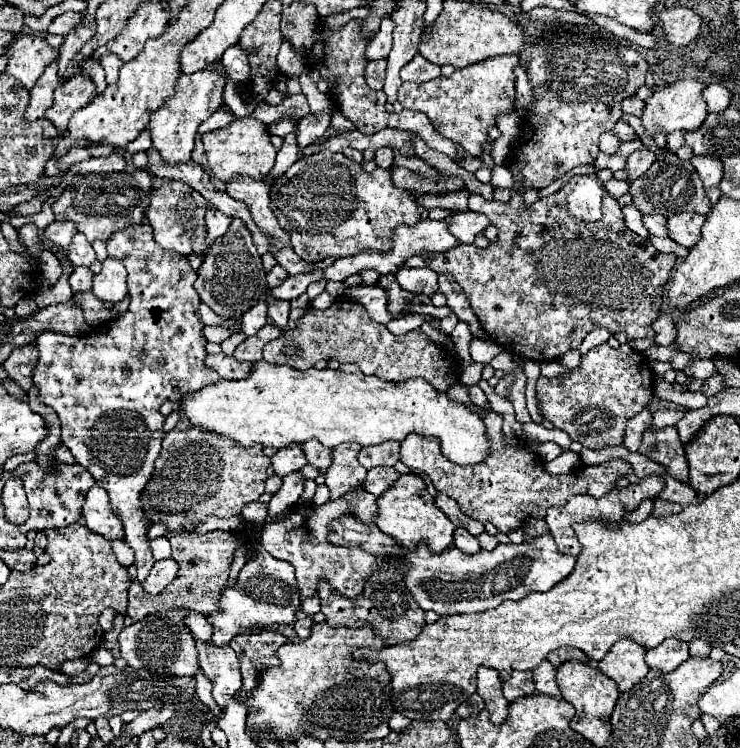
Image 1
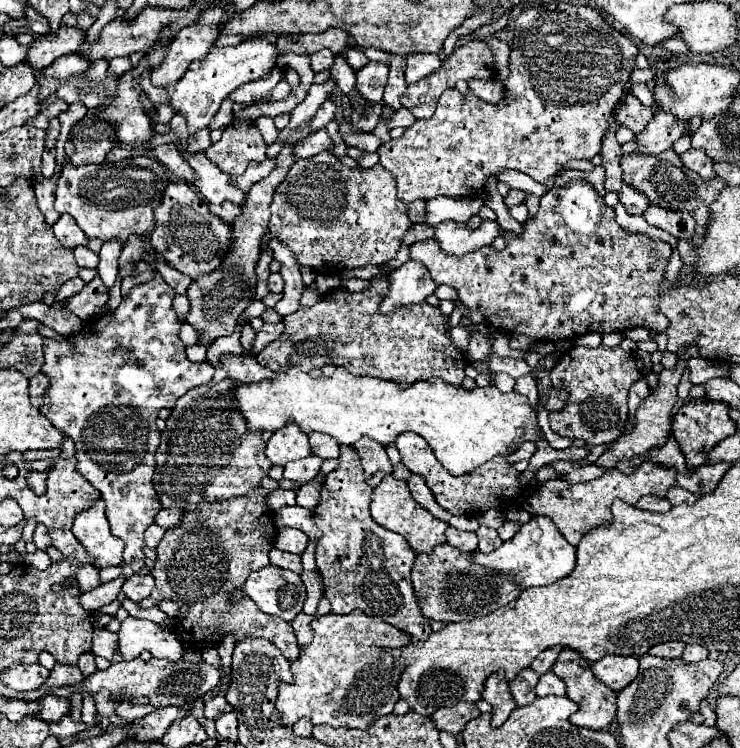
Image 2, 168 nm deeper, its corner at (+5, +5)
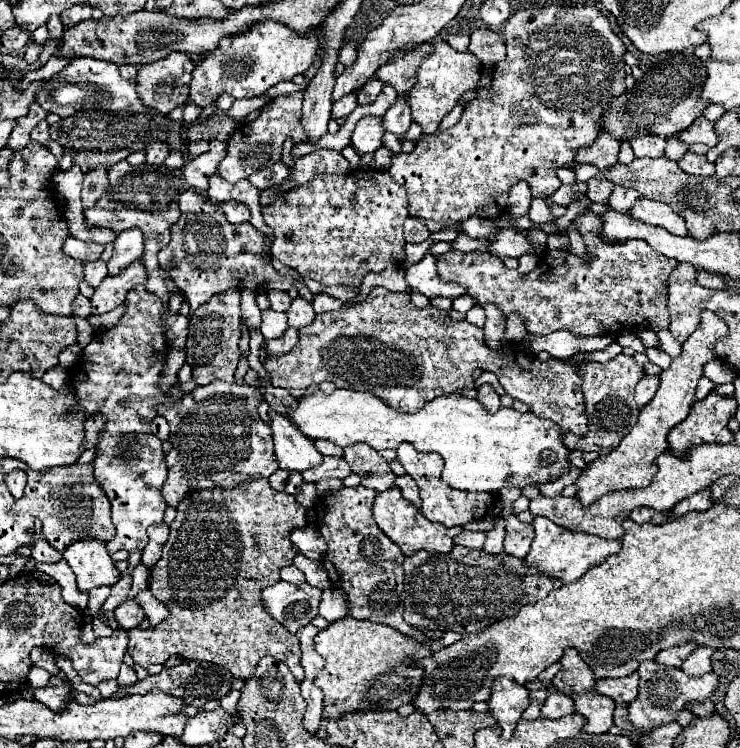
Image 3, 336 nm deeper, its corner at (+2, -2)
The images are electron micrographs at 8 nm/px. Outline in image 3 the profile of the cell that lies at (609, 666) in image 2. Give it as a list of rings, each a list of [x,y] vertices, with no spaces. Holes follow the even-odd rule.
[[[629,674],[623,678],[611,678],[611,680],[597,680],[595,690],[607,698],[611,698],[617,704],[631,704],[637,698],[637,674]]]

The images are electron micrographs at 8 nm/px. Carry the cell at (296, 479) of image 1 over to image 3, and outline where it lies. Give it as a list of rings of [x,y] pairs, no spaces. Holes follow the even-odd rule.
[[[327,456],[327,458],[323,458],[323,464],[319,468],[303,472],[303,478],[305,478],[305,482],[319,482],[319,480],[327,480],[327,478],[347,478],[349,474],[351,474],[351,468],[345,462],[345,458]]]

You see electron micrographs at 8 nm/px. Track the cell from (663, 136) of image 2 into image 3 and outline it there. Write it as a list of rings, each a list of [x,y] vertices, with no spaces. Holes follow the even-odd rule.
[[[699,118],[695,120],[695,124],[691,124],[691,128],[687,128],[687,132],[677,136],[681,142],[685,144],[693,144],[693,142],[701,142],[707,144],[709,148],[717,144],[717,134],[715,134],[715,122],[709,122],[707,118]]]

